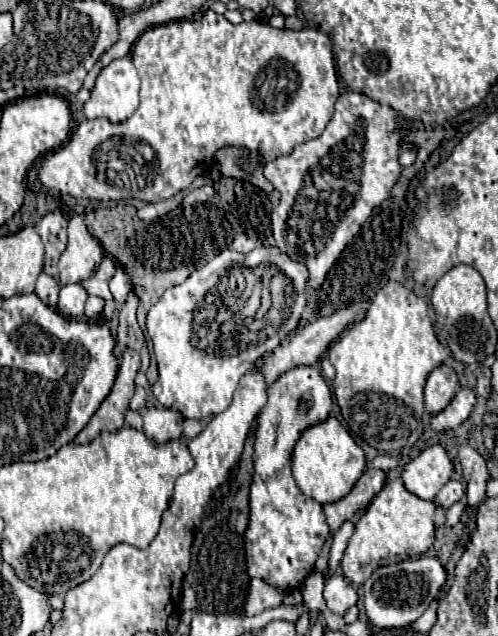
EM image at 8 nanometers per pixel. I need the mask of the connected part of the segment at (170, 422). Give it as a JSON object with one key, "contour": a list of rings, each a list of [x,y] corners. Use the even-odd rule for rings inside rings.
{"contour":[[[150,407],[144,411],[144,433],[156,445],[182,439],[182,415],[174,409]]]}

